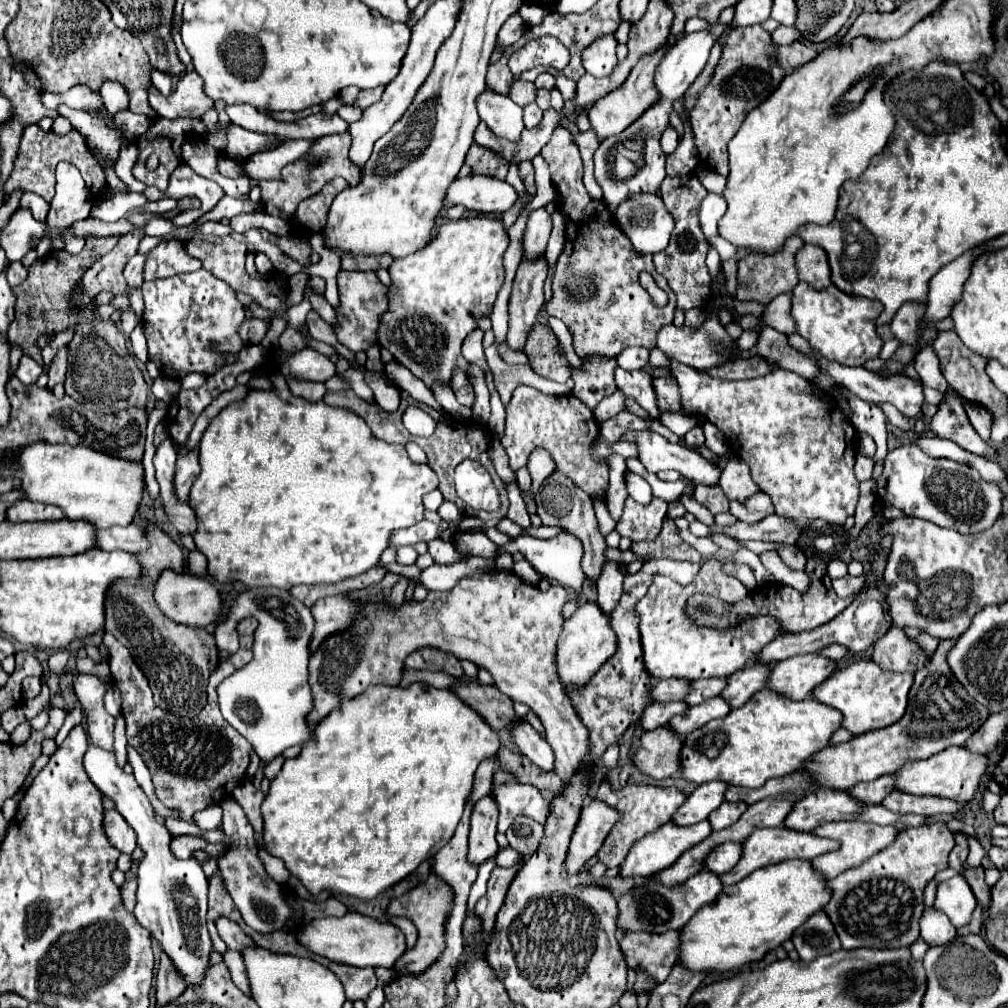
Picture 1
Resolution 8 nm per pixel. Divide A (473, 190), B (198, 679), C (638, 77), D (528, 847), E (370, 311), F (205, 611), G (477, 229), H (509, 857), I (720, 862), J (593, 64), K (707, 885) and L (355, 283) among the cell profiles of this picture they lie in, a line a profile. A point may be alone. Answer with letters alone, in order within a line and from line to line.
A
B
C
D
E L
F
G
H
I
J
K

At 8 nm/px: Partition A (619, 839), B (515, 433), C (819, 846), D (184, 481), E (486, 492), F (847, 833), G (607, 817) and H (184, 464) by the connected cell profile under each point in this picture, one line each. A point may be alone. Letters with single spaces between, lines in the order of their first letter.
A
B
C
D H
E
F
G

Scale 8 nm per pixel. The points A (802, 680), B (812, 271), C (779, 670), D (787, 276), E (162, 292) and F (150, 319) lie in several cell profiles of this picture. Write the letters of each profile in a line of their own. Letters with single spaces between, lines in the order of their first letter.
A C
B
D
E F

